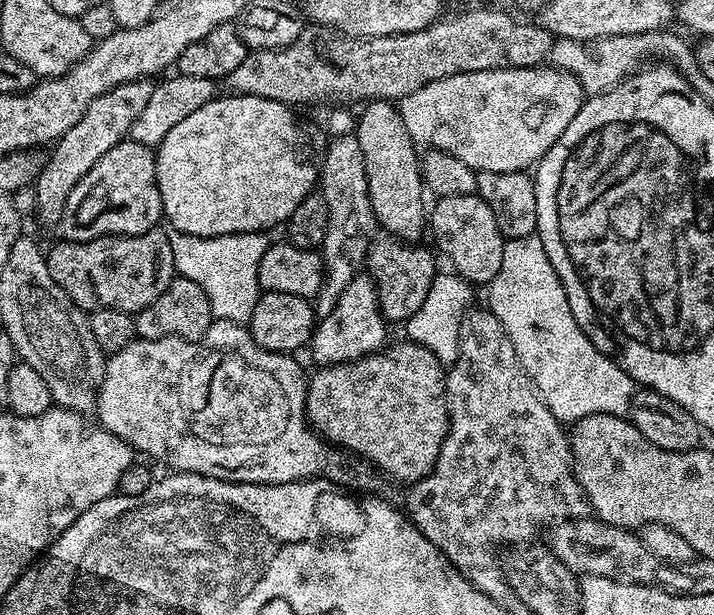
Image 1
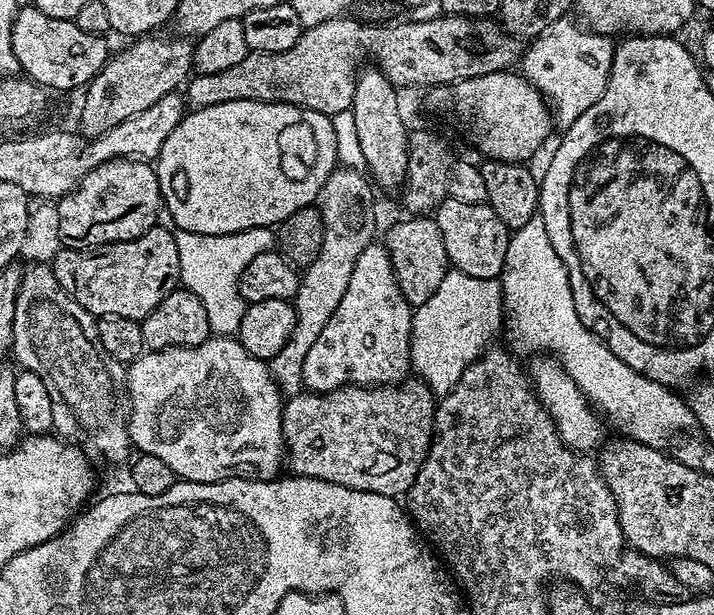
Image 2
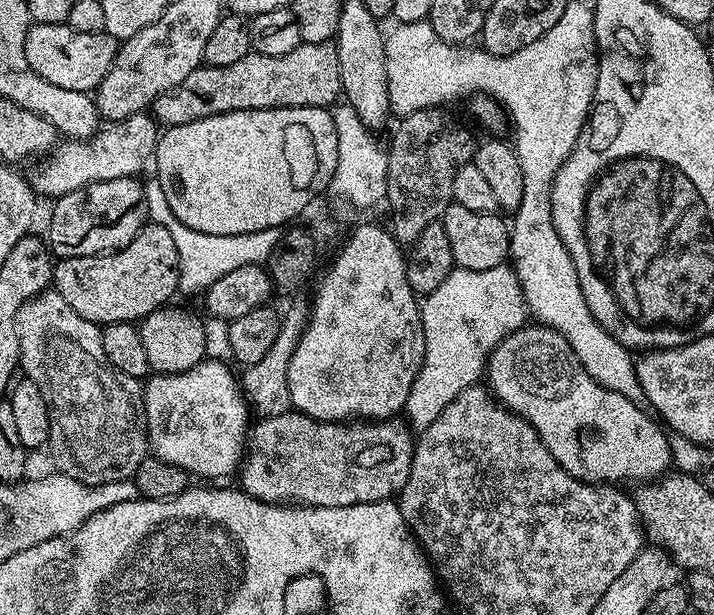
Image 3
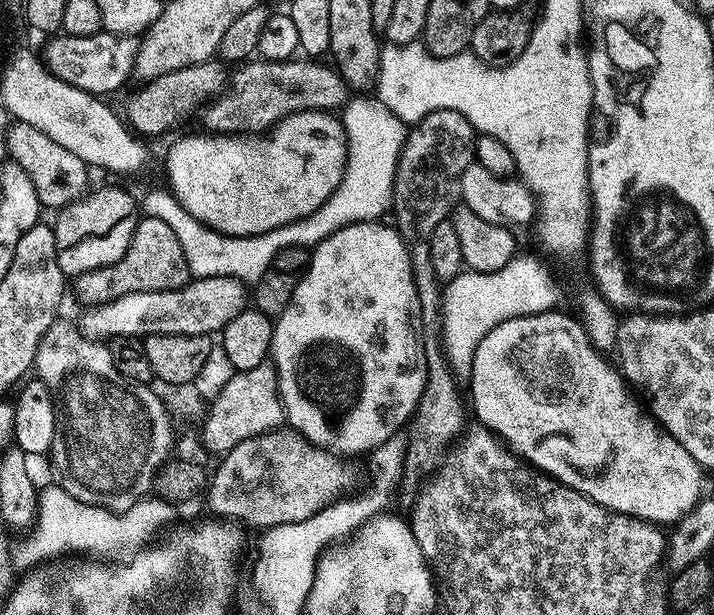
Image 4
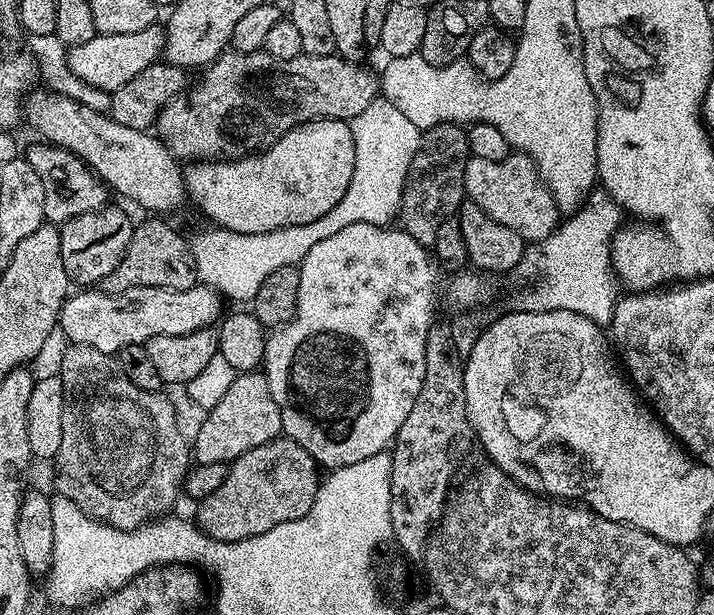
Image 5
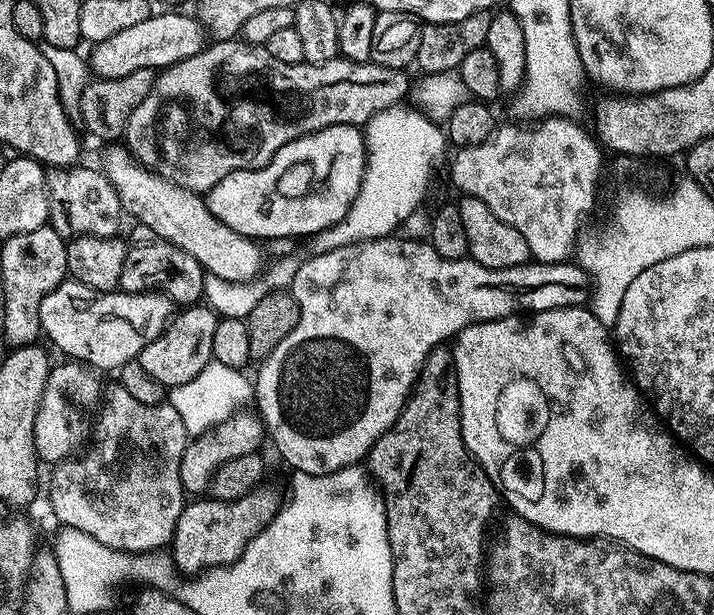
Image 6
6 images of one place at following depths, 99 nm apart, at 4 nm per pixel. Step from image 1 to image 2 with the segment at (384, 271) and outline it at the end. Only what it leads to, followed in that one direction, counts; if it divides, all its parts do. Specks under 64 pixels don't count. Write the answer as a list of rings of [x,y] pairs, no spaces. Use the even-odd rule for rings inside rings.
[[[409,215],[388,228],[382,237],[382,243],[392,263],[396,281],[406,302],[418,305],[426,302],[434,290],[438,290],[442,278],[450,271],[446,246],[442,246],[442,230],[438,230],[435,219],[431,215]]]

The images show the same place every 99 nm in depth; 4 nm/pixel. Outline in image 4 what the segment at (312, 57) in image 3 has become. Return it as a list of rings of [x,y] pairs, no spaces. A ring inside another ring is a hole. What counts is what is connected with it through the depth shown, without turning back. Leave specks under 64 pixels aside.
[[[213,58],[201,64],[191,64],[182,70],[174,70],[170,74],[162,74],[158,78],[147,81],[143,86],[140,86],[140,89],[128,102],[127,123],[144,138],[160,136],[163,132],[168,132],[171,128],[186,123],[196,111],[199,113],[205,106],[211,105],[229,87],[230,75],[228,76],[227,70],[223,67],[227,68],[219,59]]]

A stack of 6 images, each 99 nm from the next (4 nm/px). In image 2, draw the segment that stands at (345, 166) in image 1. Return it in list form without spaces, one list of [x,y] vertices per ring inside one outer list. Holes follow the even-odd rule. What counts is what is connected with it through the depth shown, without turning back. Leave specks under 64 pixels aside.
[[[337,166],[330,178],[326,178],[326,186],[322,186],[318,201],[324,227],[322,250],[318,250],[318,258],[314,258],[314,262],[303,269],[298,290],[290,301],[294,310],[294,330],[290,330],[286,346],[282,346],[282,350],[278,350],[278,354],[267,361],[272,380],[285,397],[296,396],[304,388],[302,362],[306,362],[306,354],[310,354],[326,322],[330,322],[330,314],[334,314],[338,302],[342,302],[342,294],[346,294],[358,254],[374,243],[375,236],[372,235],[376,232],[376,216],[372,213],[372,192],[373,185],[361,169],[343,166]]]

